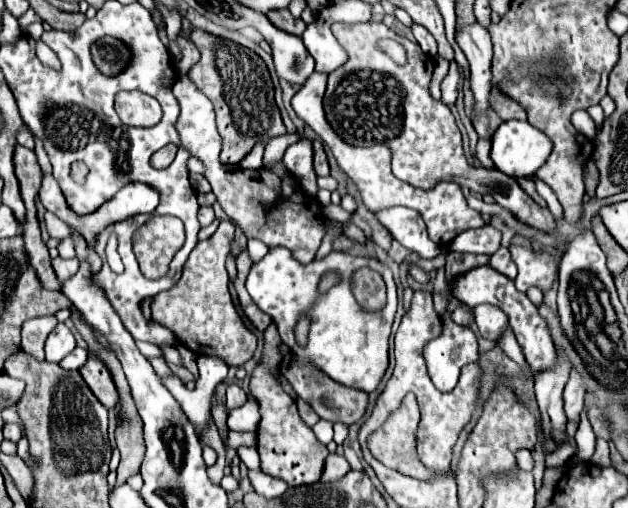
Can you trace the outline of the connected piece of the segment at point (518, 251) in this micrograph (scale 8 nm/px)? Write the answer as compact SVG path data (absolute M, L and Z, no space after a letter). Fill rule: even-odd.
M511 246L511 258L519 268L515 286L519 292L525 292L529 286L539 286L543 292L551 288L555 278L555 258L547 254L535 254L521 246Z

